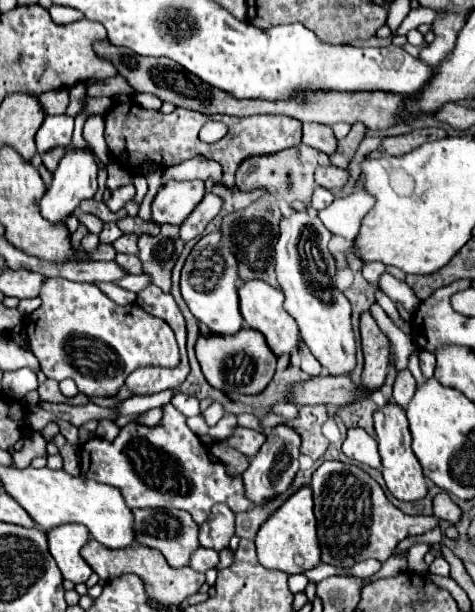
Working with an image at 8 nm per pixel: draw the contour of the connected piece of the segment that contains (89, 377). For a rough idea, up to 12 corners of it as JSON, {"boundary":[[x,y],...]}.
{"boundary":[[44,282],[24,318],[42,372],[114,396],[176,368],[164,320],[96,284]]}

